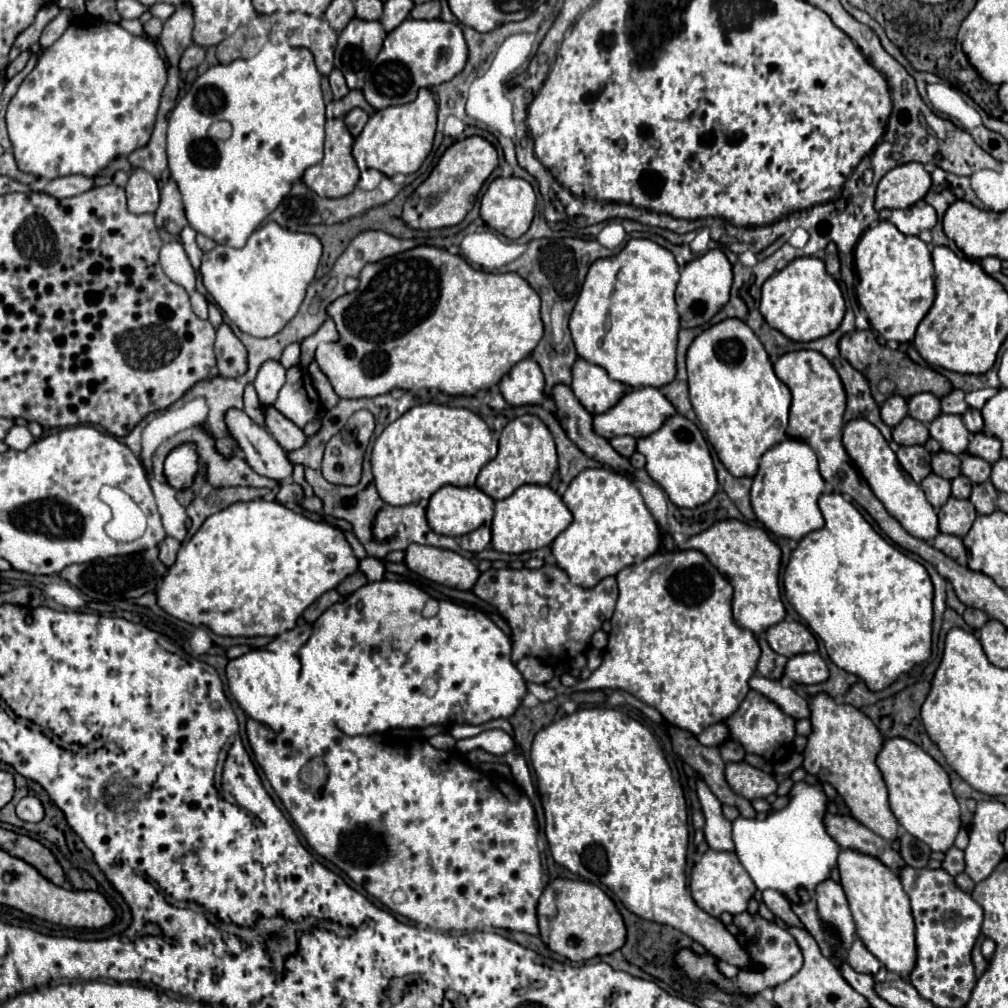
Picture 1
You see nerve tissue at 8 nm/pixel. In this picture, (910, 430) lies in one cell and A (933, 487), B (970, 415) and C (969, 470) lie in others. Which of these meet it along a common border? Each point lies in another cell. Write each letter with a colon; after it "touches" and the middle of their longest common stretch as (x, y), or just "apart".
A: apart
B: apart
C: apart

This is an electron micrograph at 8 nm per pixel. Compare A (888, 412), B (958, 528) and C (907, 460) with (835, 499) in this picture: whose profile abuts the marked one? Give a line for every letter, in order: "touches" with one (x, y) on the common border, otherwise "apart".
A: apart
B: apart
C: apart

